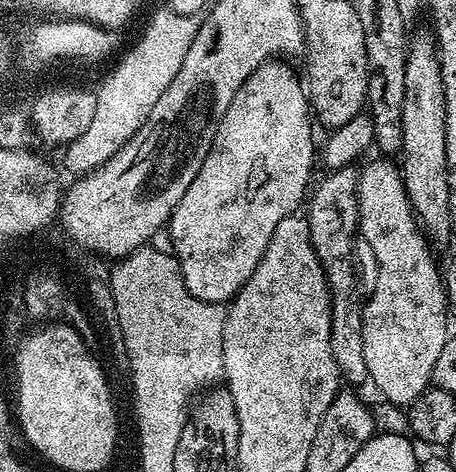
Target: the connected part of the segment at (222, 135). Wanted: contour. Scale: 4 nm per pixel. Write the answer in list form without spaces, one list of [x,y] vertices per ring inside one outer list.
[[[281,59],[267,61],[239,87],[235,99],[231,99],[231,107],[227,107],[227,115],[219,123],[219,131],[215,131],[211,151],[203,159],[199,175],[191,179],[191,187],[187,187],[183,199],[179,199],[179,207],[169,217],[167,234],[181,266],[181,277],[187,291],[201,301],[232,302],[247,279],[251,279],[255,267],[259,267],[263,251],[267,251],[267,243],[275,235],[275,227],[285,217],[294,216],[306,200],[311,185],[309,176],[313,173],[314,122],[306,86],[289,65],[292,64]]]

